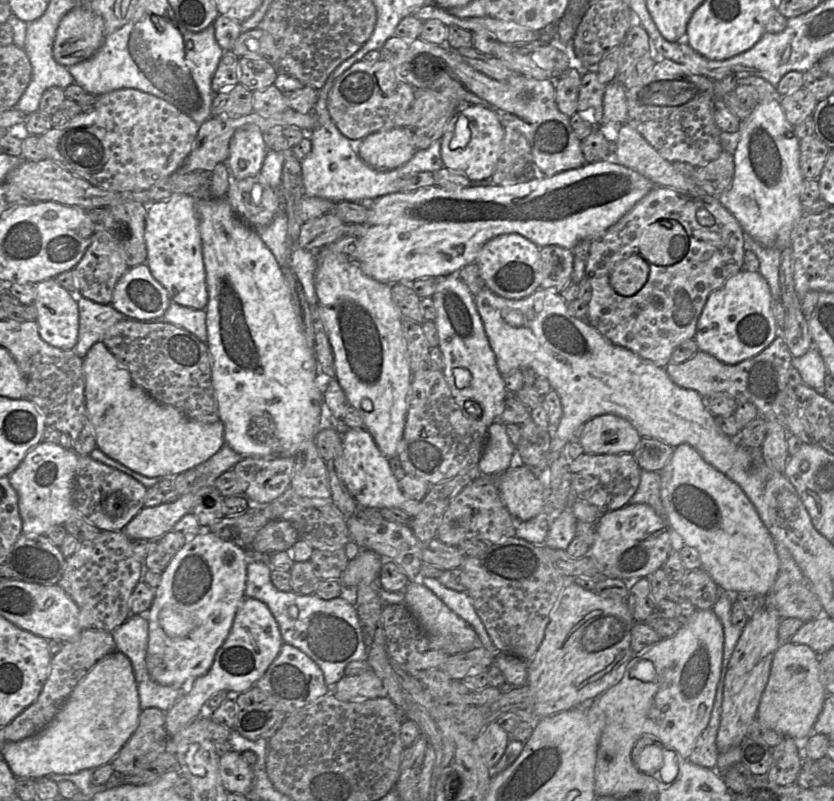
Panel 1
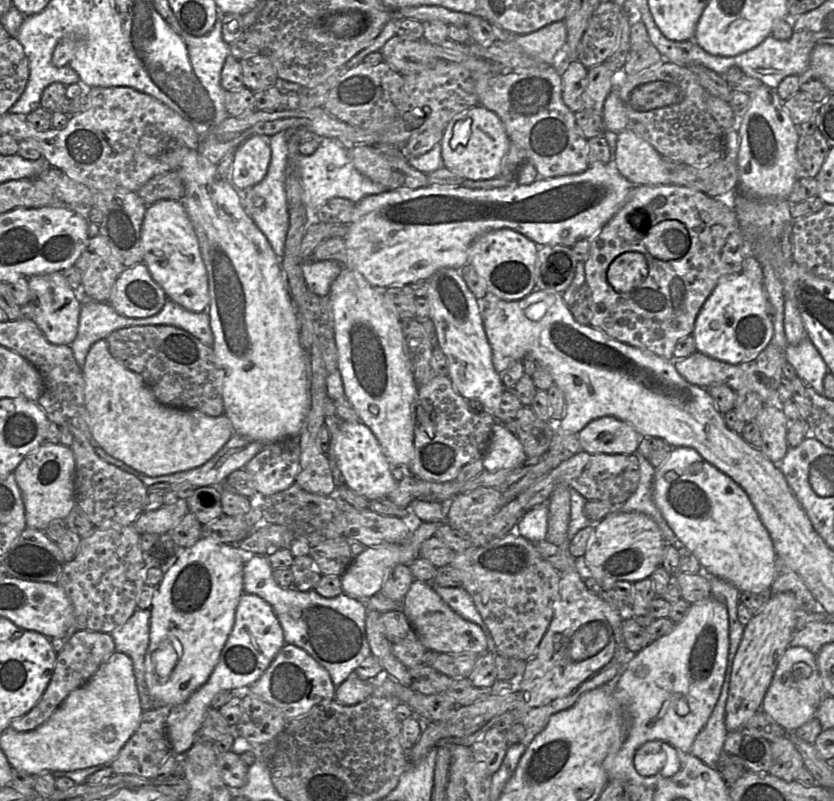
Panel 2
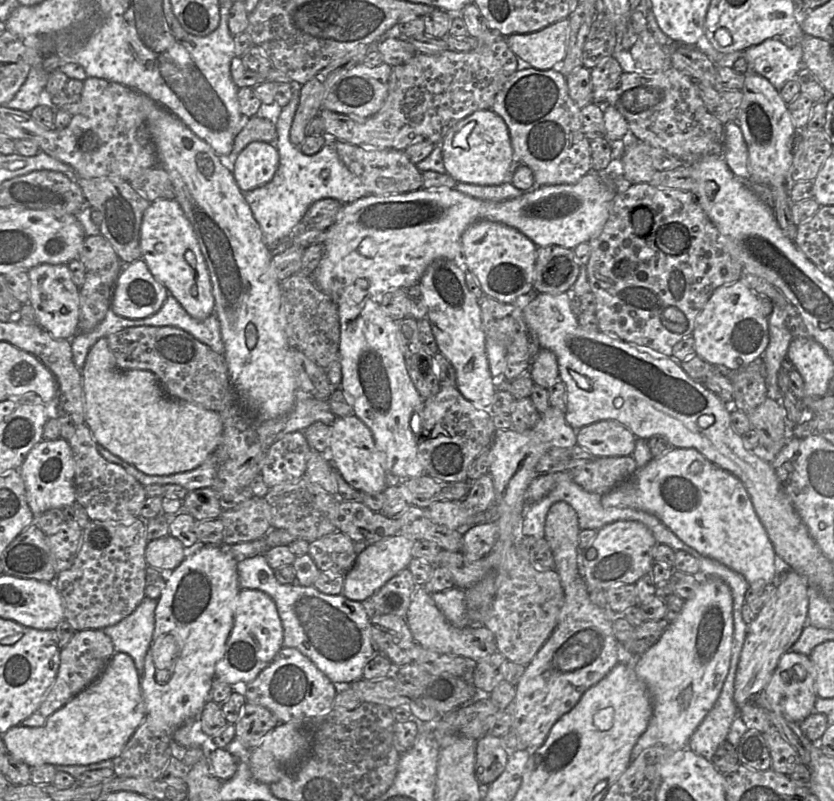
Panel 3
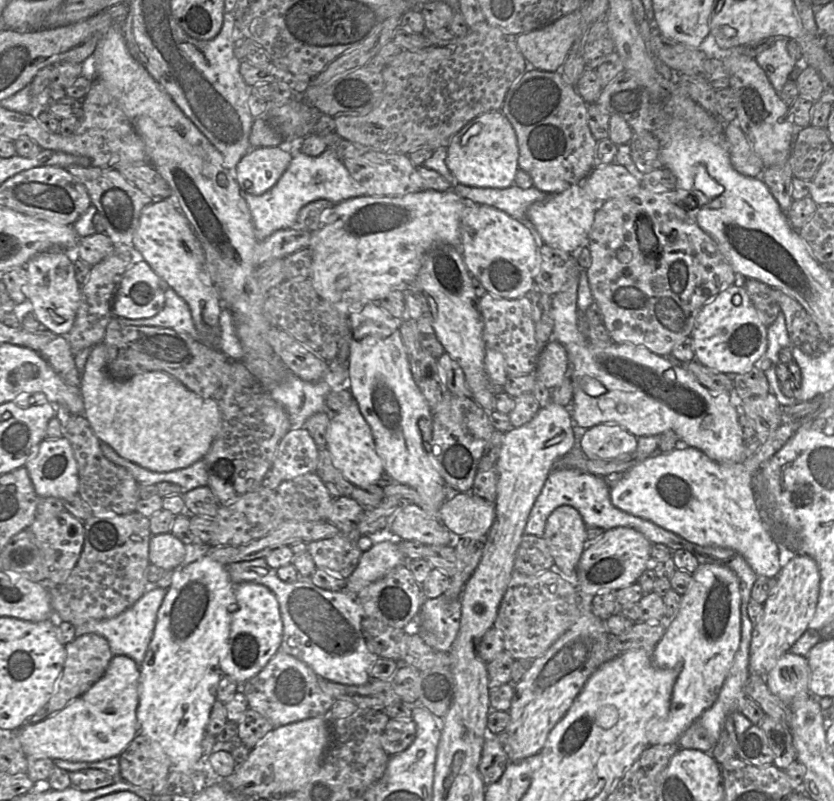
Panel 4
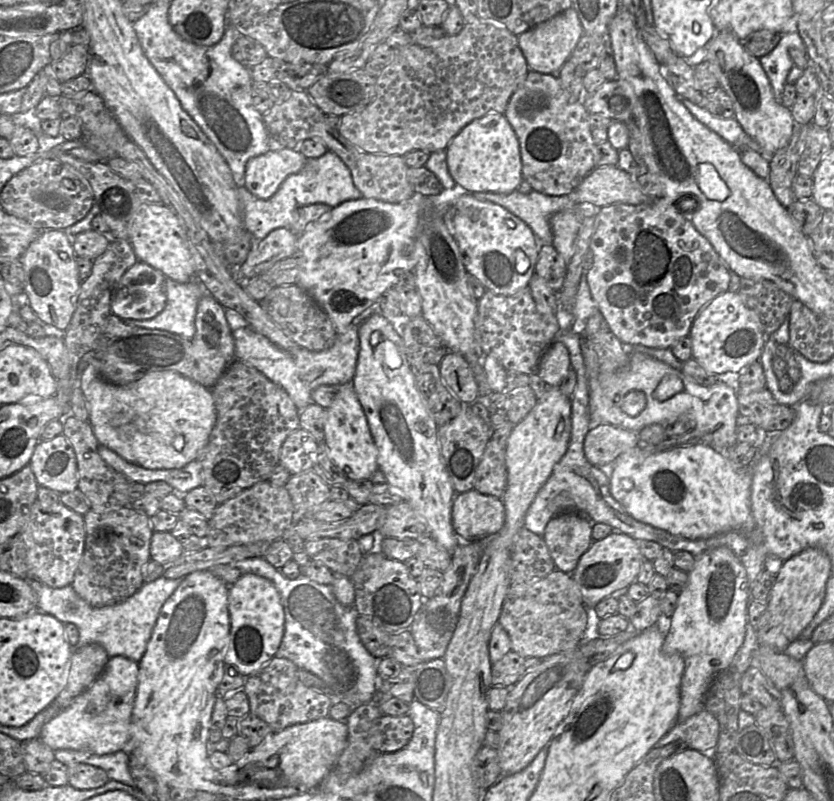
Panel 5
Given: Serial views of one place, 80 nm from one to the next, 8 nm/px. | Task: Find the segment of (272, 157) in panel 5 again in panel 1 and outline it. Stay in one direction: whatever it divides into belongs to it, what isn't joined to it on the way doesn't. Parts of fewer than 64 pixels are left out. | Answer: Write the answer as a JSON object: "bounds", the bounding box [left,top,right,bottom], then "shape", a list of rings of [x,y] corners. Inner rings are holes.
{"bounds":[226,124,268,179],"shape":[[[254,124],[240,127],[233,135],[226,164],[235,179],[260,173],[268,152],[263,132]]]}

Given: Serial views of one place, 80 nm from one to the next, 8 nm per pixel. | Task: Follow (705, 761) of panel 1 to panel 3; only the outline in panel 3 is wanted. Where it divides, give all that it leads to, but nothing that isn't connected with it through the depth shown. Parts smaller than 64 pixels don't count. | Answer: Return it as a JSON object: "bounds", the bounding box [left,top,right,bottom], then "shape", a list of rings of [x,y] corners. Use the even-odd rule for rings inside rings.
{"bounds":[688,653,741,761],"shape":[[[741,653],[732,661],[720,695],[690,738],[688,749],[711,761],[719,745],[726,740],[731,724],[739,715],[734,701],[734,683]]]}

